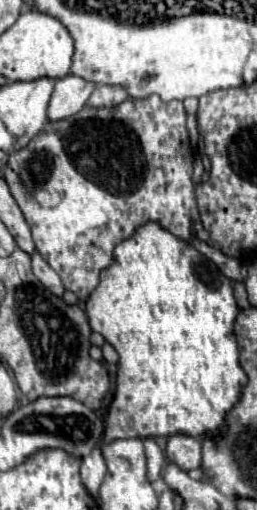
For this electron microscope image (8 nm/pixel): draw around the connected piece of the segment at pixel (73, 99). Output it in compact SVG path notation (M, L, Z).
M69 74L57 80L49 102L49 110L47 110L49 120L61 120L77 114L77 110L81 110L87 104L95 86L97 86L95 82L83 80L81 76L75 76L75 74Z

